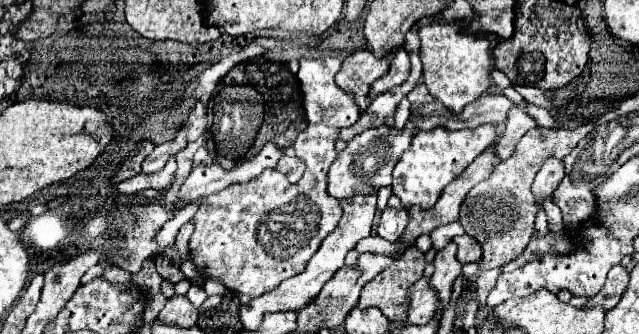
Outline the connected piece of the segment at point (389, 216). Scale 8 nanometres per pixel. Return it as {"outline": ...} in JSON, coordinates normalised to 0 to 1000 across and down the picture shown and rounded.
{"outline":[[[603,620],[599,644],[596,644],[596,668],[590,680],[590,704],[606,716],[606,722],[621,722],[624,704],[631,698],[637,668],[637,644],[634,626],[615,626],[615,620]]]}

